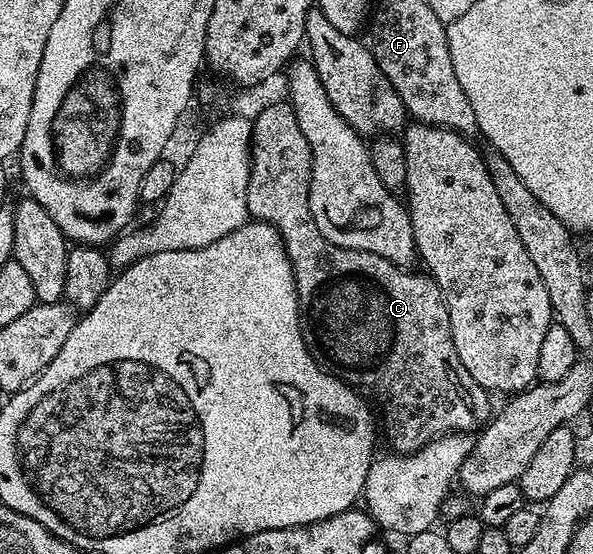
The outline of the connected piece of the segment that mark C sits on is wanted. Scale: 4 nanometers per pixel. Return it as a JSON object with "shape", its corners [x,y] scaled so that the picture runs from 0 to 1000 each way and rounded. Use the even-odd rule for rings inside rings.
{"shape":[[[489,184],[457,186],[452,193],[444,193],[437,200],[437,209],[428,209],[423,226],[423,310],[420,312],[420,341],[417,343],[417,384],[425,397],[438,403],[452,403],[467,413],[467,421],[476,428],[477,440],[484,451],[484,462],[494,486],[497,502],[497,527],[504,538],[504,558],[509,569],[508,588],[511,592],[511,614],[518,617],[518,628],[524,632],[524,641],[540,662],[556,677],[565,677],[587,691],[590,699],[610,702],[624,718],[632,718],[631,733],[639,733],[637,747],[646,747],[642,778],[653,783],[653,792],[659,798],[658,812],[675,821],[695,821],[700,814],[712,810],[718,800],[730,798],[732,792],[747,785],[767,780],[801,782],[809,776],[826,758],[831,747],[828,735],[830,715],[804,688],[798,688],[791,666],[777,659],[777,644],[771,644],[771,623],[764,623],[764,594],[757,594],[757,558],[750,551],[750,536],[744,522],[727,502],[725,495],[698,496],[702,491],[693,486],[681,486],[649,471],[649,464],[636,464],[629,457],[614,453],[597,453],[570,446],[555,437],[528,399],[524,379],[521,377],[521,334],[524,332],[524,271],[521,255],[514,251],[514,240],[508,240],[508,226],[501,226],[501,211],[494,204]]]}

